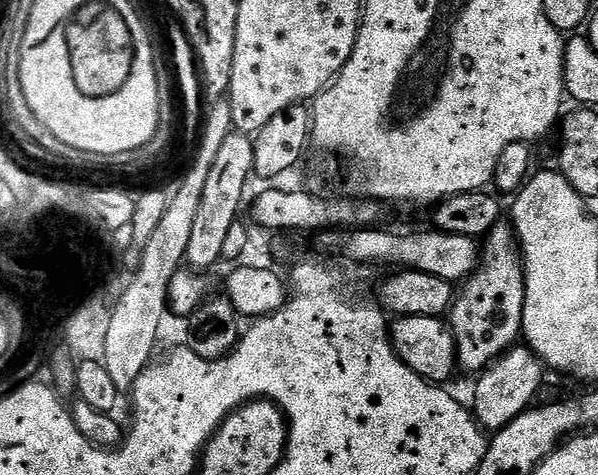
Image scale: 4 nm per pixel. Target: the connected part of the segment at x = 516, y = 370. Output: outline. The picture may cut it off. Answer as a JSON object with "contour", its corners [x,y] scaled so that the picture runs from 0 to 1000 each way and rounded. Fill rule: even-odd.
{"contour":[[[861,731],[846,737],[833,758],[806,779],[793,811],[793,853],[789,867],[794,886],[813,907],[841,903],[856,882],[880,867],[895,851],[893,834],[906,811],[910,771],[885,731]]]}

